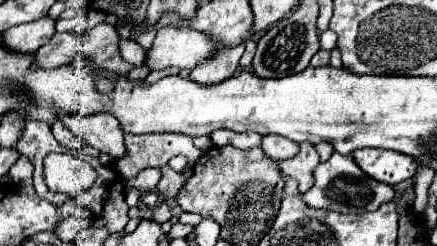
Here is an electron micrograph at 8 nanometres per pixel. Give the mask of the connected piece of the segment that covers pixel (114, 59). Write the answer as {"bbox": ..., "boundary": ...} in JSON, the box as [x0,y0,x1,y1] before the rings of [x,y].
{"bbox":[82,24,134,74],"boundary":[[[98,24],[98,26],[90,28],[82,38],[84,54],[100,70],[114,72],[114,74],[128,74],[130,70],[134,70],[134,66],[128,64],[120,56],[118,44],[120,44],[120,36],[118,36],[116,28],[110,26],[110,24]]]}

